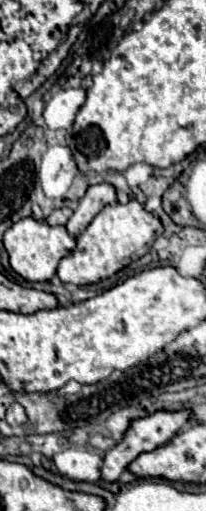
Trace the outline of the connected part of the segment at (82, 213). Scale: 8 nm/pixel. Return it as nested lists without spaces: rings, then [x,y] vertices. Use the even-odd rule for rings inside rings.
[[[111,184],[89,186],[87,194],[79,202],[79,208],[73,212],[73,216],[67,222],[67,232],[71,236],[79,236],[107,204],[115,204],[115,202],[117,202],[115,188]]]

